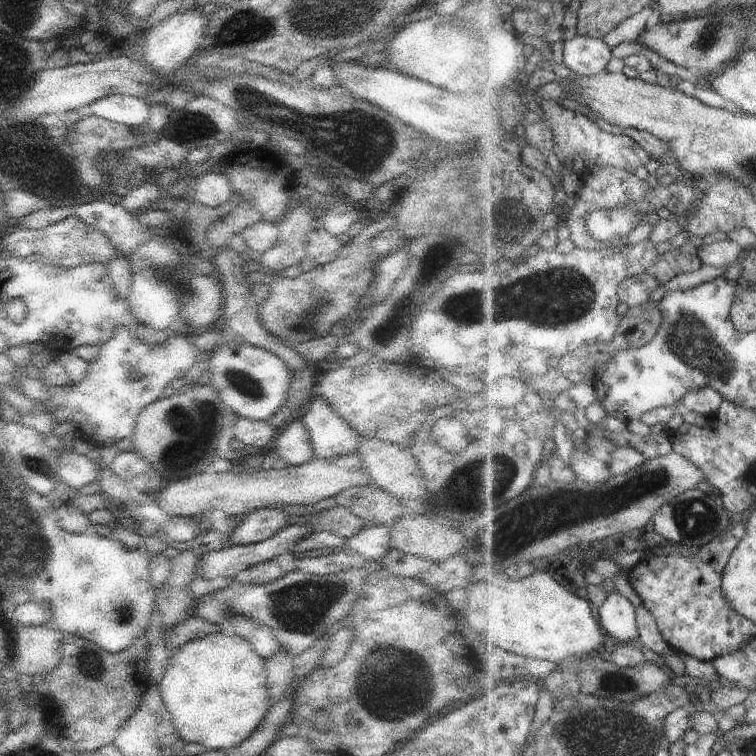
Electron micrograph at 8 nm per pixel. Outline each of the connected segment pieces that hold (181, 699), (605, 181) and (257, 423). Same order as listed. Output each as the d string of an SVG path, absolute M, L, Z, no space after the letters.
M214 632L190 640L173 653L160 683L162 700L179 736L208 750L231 750L260 726L270 702L265 660L240 635Z
M601 166L596 168L596 172L586 172L588 176L583 177L584 186L582 190L577 194L574 201L568 204L566 213L566 222L569 224L571 230L571 240L575 243L576 247L584 247L587 249L596 250L608 250L612 249L614 243L602 242L596 240L588 234L588 228L586 228L586 218L590 212L596 212L602 208L606 210L614 210L614 208L622 208L624 204L628 202L638 202L638 200L644 200L648 190L650 190L650 184L646 180L642 180L640 176L636 176L630 170L624 170L624 168L618 168L618 166Z
M235 416L233 432L234 436L252 448L264 448L271 446L277 438L278 430L272 424L264 420L252 420L246 416Z

